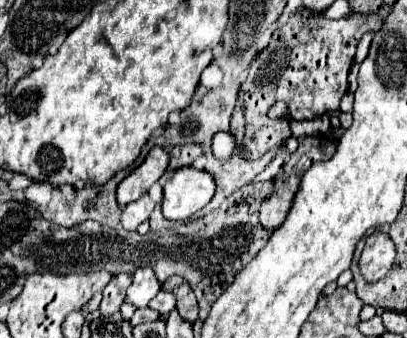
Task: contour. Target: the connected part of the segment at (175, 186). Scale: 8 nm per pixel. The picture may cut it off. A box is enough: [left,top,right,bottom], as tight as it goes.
[162,166,214,220]

